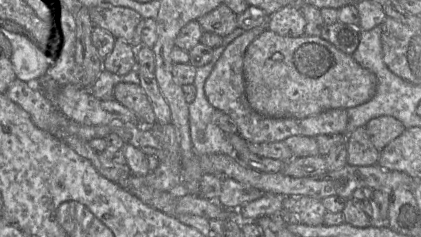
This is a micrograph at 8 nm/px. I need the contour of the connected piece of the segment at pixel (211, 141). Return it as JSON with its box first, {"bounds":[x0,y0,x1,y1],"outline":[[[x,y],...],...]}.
{"bounds":[189,27,245,158],"outline":[[[237,27],[223,37],[222,44],[214,49],[211,61],[197,68],[193,83],[196,88],[196,97],[189,104],[191,141],[197,155],[226,154],[236,158],[236,152],[229,142],[229,134],[213,122],[213,114],[216,109],[209,103],[204,88],[207,78],[226,47],[244,32],[245,30]]]}

